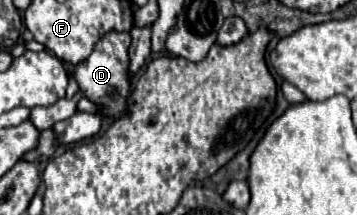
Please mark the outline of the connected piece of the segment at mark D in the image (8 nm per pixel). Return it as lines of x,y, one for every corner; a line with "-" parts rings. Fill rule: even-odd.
105,34
105,38
101,38
101,42
97,42
97,46
93,48
91,56
85,62
75,66
75,78
79,82
83,96
103,106
105,108
101,112
103,116
119,118
127,110
127,104
129,104
129,80
127,80
129,44
131,44
129,34

